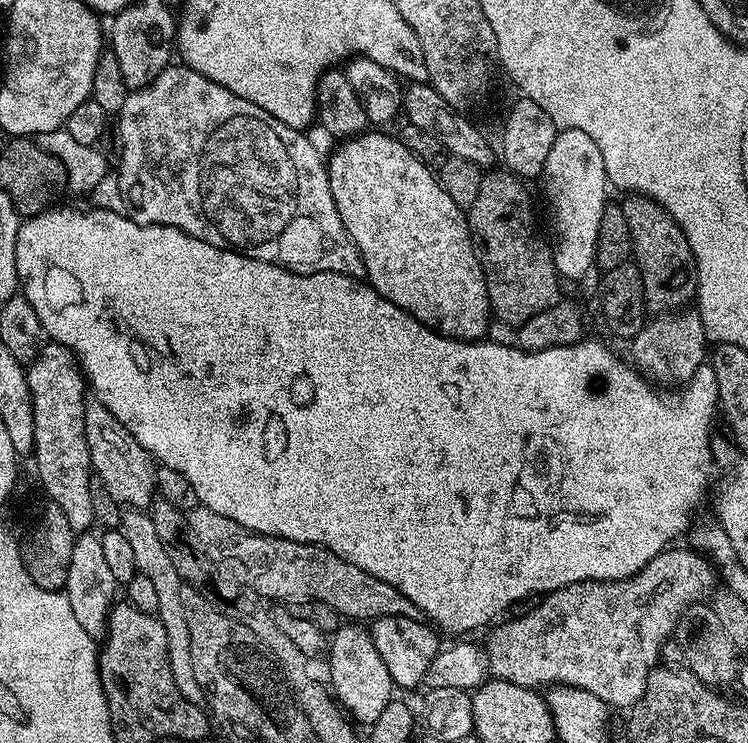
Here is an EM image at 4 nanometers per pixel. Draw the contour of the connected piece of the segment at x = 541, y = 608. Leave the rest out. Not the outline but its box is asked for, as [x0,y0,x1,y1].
[486,547,718,709]

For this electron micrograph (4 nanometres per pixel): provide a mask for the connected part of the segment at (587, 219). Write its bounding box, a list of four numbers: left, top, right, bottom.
[542,128,610,281]

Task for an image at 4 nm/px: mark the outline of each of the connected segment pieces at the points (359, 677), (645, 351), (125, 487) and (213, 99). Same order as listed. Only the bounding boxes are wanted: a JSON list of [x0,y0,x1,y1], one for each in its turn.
[[327,622,394,726],[630,310,710,386],[84,399,157,510],[118,66,364,278]]

